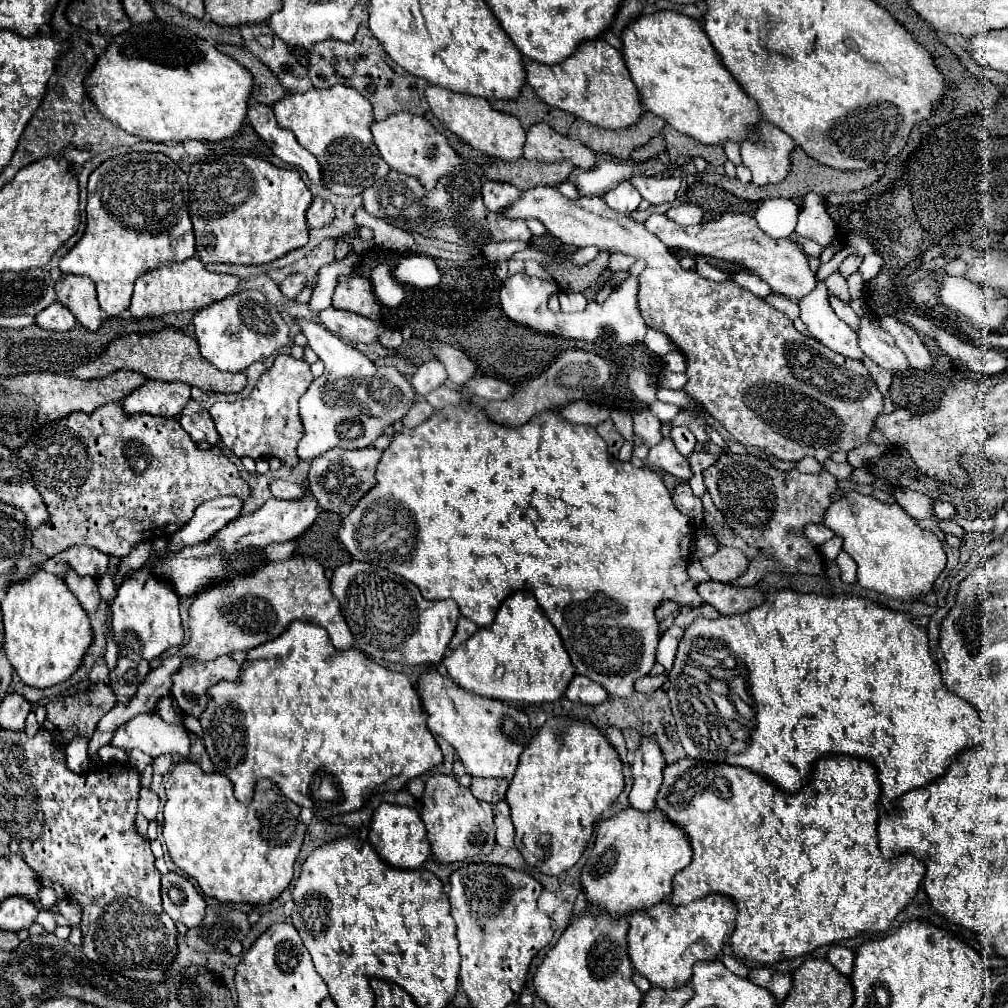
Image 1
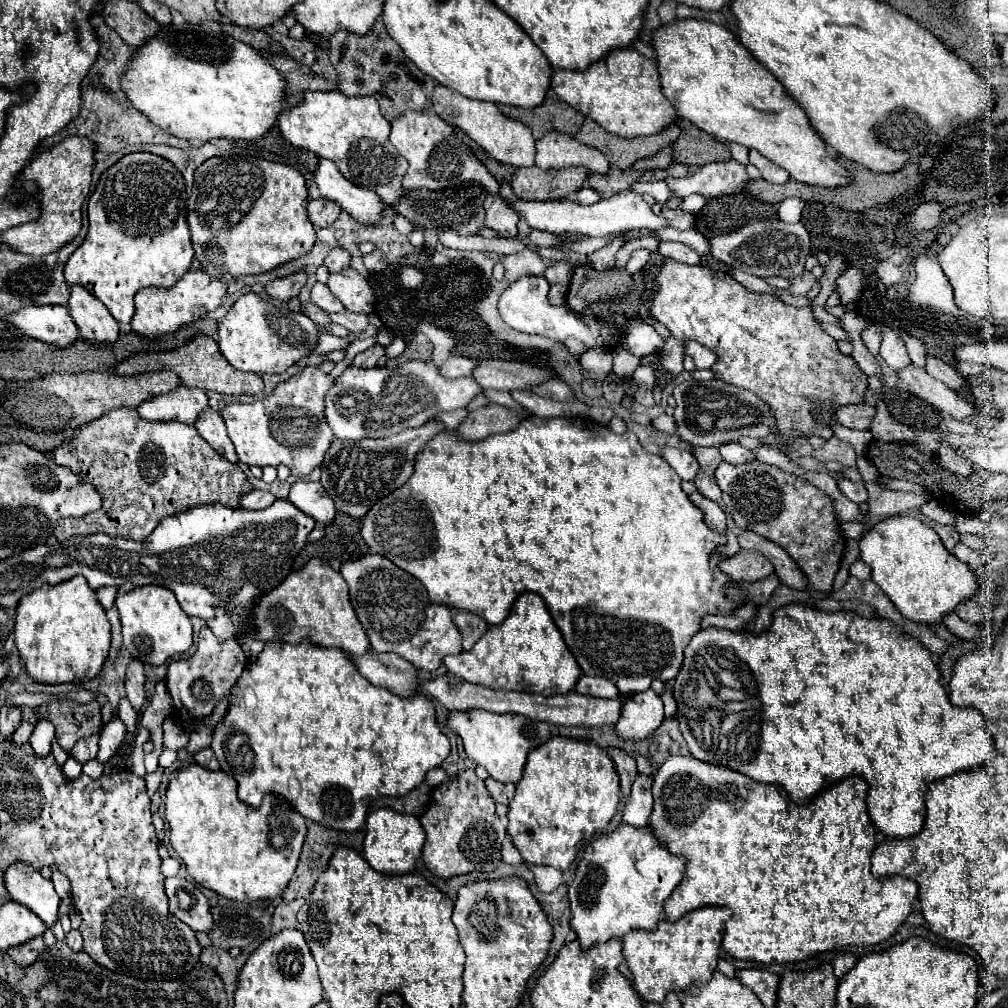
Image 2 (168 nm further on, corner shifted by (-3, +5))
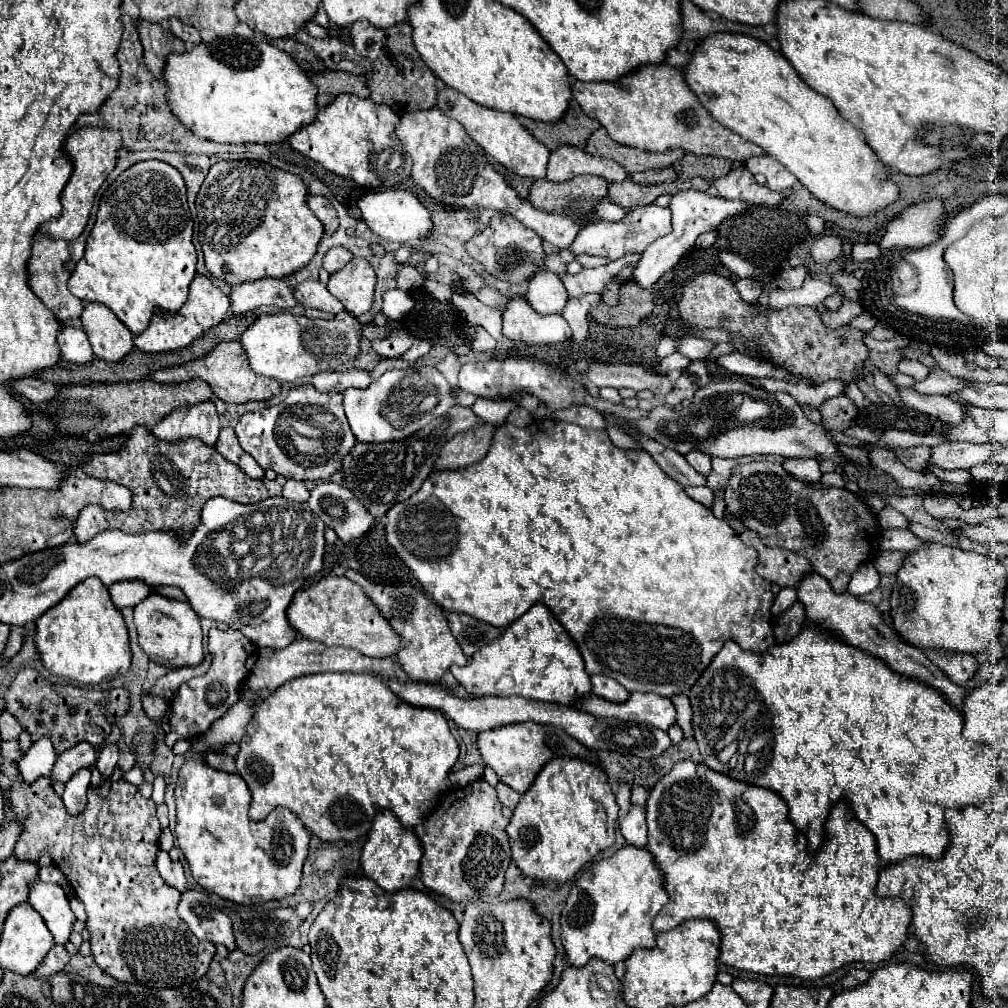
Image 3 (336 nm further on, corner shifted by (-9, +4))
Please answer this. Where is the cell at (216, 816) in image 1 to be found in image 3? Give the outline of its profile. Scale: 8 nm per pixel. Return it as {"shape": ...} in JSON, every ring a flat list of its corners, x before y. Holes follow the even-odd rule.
{"shape":[[188,760,180,772,176,782,176,844,182,848,184,858,190,864,192,878,210,894,218,894,226,900,238,904,252,904,258,900,280,900,294,894,300,886,302,878,302,864,308,856,308,842,310,834,294,818,290,810,274,810,266,820,254,822,248,818,248,804,251,802,248,784,240,774,228,774,208,766,206,762]]}

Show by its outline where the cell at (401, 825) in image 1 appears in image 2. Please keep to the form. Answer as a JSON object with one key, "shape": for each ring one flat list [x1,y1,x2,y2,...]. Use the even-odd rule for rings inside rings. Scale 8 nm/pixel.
{"shape":[[388,807,376,809,366,819,366,837,364,837,364,859,370,861,372,869,380,873,410,873,422,857,424,847,424,829,414,815,404,815]]}

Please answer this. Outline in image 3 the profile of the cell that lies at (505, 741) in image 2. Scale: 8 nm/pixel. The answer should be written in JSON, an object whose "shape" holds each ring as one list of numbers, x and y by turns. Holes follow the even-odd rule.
{"shape":[[524,722,524,724,514,724,514,726,504,726,498,730,482,732,478,734,478,748,482,752,484,762,498,774,500,782,508,784,520,794,524,794,532,786,542,766,552,758,568,756,568,758,580,758,580,760,592,762,596,766,600,764,598,754,594,750,580,744,576,738,568,736,564,730,560,730,560,742,558,742,558,728,546,726,546,724,534,724,534,722]]}

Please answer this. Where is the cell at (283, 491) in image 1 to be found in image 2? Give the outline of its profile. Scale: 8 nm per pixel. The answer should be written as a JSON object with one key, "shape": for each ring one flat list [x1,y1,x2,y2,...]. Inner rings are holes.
{"shape":[[296,481,290,487,288,501,292,501,300,511,308,513,314,521,330,523,336,515,334,501,324,493,324,487,318,481]]}

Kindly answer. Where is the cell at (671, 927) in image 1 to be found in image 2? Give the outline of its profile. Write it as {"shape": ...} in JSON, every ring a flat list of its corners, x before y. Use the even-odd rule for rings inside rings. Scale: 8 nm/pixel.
{"shape":[[700,907,678,921,660,919,656,931,636,929,628,933,622,943,626,963,634,975,634,989,646,1001,660,1003,668,991,680,993,696,981,708,981,716,969,728,917,732,919,732,911,728,907]]}

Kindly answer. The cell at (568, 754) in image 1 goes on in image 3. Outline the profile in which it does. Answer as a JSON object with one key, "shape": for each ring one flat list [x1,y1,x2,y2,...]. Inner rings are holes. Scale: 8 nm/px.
{"shape":[[554,758,540,770,532,788,520,798,506,828,510,836,512,864,518,866,524,876,530,876,538,882,564,884,572,880,584,864,614,844,616,818,618,804,614,800,614,792,608,784,606,774,598,766,574,758]]}

